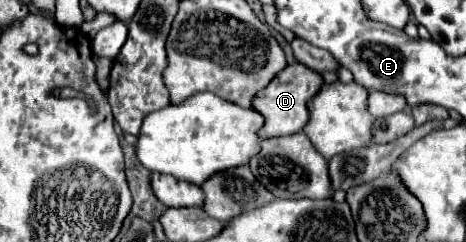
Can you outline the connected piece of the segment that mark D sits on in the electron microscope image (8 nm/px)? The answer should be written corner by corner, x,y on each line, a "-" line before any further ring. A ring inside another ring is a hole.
292,63
288,65
282,73
278,73
278,77
274,77
274,81
270,81
270,85
266,89
262,89
256,97
254,97
254,109
258,109
258,113
264,115
266,123
260,131
260,137
278,137
278,135
292,135
304,129
304,125
308,123
308,101
318,93
318,89
324,85
324,79
320,73
308,69
302,63

